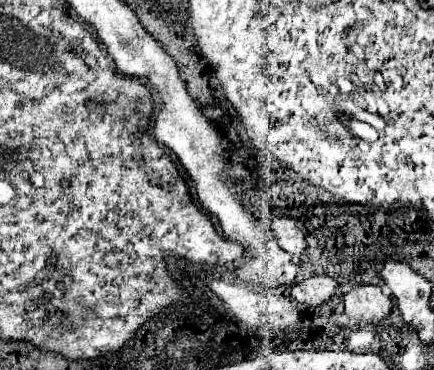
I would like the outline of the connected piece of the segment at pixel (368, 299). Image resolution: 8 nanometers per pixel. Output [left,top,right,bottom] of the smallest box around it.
[343,286,391,324]

